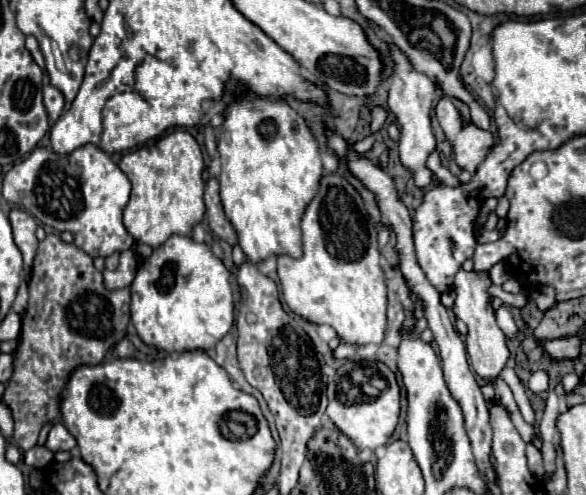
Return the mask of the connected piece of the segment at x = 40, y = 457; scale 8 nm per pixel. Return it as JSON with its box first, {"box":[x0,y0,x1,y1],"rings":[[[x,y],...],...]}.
{"box":[25,445,53,469],"rings":[[[35,445],[33,449],[29,449],[25,453],[25,463],[29,467],[35,467],[35,469],[41,469],[41,467],[47,467],[51,461],[53,461],[53,453],[45,447],[45,445]]]}

